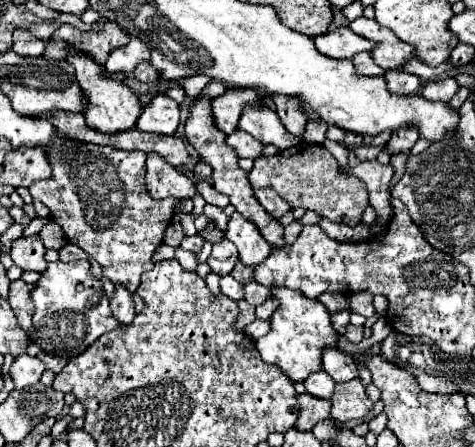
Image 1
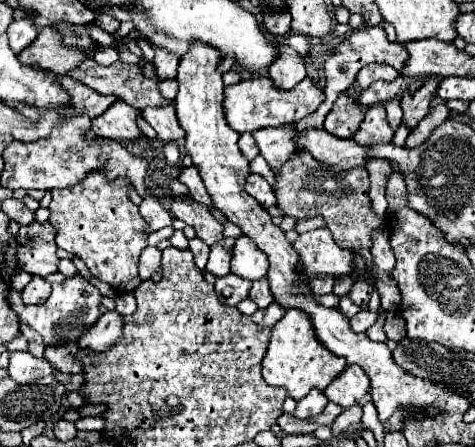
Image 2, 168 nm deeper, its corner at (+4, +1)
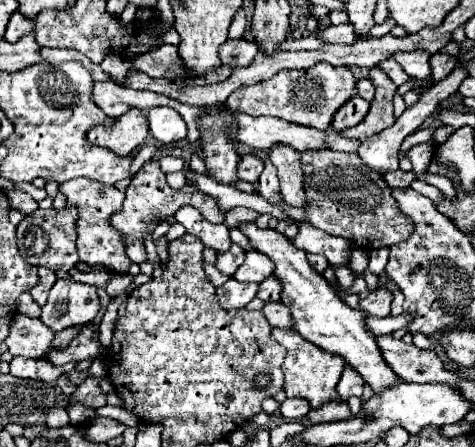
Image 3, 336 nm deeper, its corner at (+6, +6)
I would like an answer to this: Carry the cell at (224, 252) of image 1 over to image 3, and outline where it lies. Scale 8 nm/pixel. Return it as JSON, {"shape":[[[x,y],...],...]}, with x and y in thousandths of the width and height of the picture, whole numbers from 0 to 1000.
{"shape":[[[488,546],[480,564],[455,564],[455,600],[476,613],[488,617],[488,609],[497,609],[497,600],[509,591],[514,582],[514,559],[501,546]]]}

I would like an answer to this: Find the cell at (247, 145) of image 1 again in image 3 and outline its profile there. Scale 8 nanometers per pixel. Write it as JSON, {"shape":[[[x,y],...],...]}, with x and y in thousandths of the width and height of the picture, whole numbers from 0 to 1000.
{"shape":[[[564,353],[556,358],[556,385],[552,385],[547,403],[543,403],[543,416],[547,416],[543,430],[547,430],[552,438],[560,438],[560,447],[568,447],[573,456],[585,447],[585,430],[589,430],[589,421],[585,421],[581,376],[568,367]]]}

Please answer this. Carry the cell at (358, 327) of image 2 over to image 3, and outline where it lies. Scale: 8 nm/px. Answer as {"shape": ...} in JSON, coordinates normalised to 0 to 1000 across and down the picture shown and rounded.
{"shape":[[[796,644],[779,653],[766,671],[758,671],[758,694],[771,694],[779,707],[813,711],[821,702],[821,676],[825,658],[813,644]]]}

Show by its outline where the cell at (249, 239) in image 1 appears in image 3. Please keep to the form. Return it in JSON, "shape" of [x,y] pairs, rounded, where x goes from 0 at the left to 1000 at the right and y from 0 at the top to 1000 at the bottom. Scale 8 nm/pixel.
{"shape":[[[522,559],[514,564],[518,577],[509,586],[509,595],[497,604],[493,622],[505,631],[547,631],[556,622],[564,622],[573,613],[573,582],[564,582],[564,573],[539,564],[539,559]]]}

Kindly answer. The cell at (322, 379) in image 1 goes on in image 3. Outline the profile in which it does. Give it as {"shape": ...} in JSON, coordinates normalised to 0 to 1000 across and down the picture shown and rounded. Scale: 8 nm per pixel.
{"shape":[[[602,890],[589,908],[589,926],[606,940],[636,940],[653,922],[653,904],[640,890]]]}

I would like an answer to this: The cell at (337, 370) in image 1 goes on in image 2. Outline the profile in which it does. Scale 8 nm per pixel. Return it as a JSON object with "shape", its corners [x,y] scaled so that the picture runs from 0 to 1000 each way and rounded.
{"shape":[[[733,817],[733,826],[720,830],[707,852],[695,857],[695,866],[682,875],[682,884],[699,897],[728,911],[741,911],[754,902],[779,870],[775,839],[754,821],[754,817]]]}

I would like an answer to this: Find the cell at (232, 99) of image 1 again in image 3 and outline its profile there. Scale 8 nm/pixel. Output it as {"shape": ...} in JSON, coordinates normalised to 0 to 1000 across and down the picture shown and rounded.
{"shape":[[[674,139],[648,157],[594,157],[568,179],[531,192],[505,192],[480,215],[476,237],[493,251],[514,251],[522,260],[581,260],[602,273],[623,273],[665,291],[686,291],[699,273],[707,242],[716,242],[745,210],[749,210],[749,179],[733,152],[724,148],[707,152],[686,139]]]}

